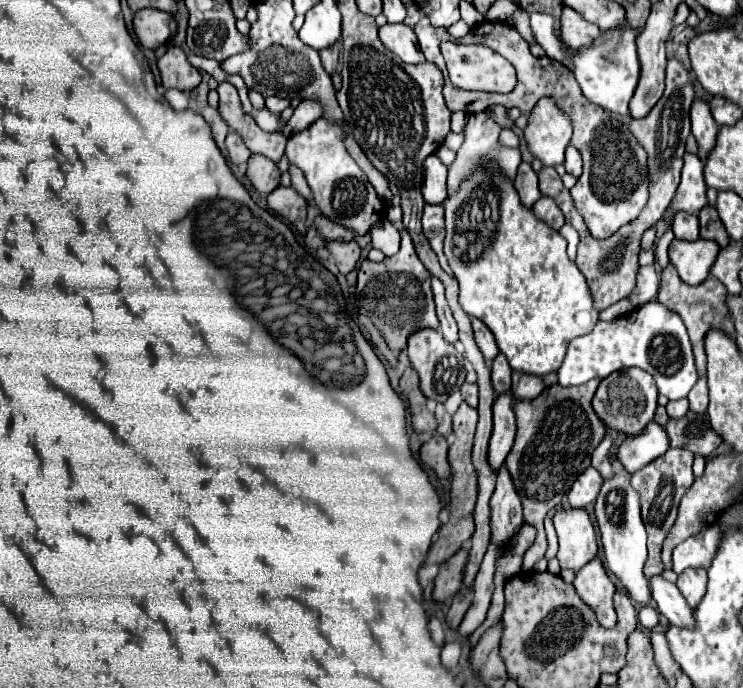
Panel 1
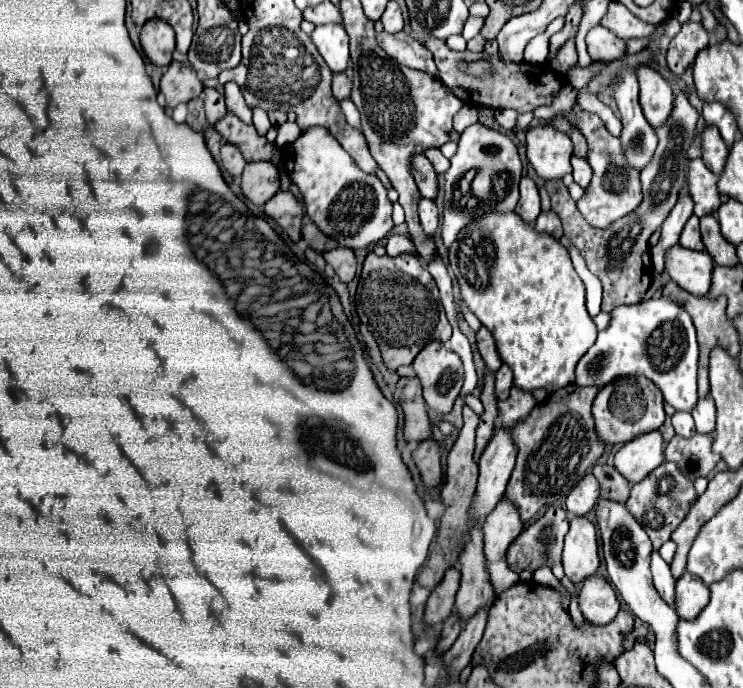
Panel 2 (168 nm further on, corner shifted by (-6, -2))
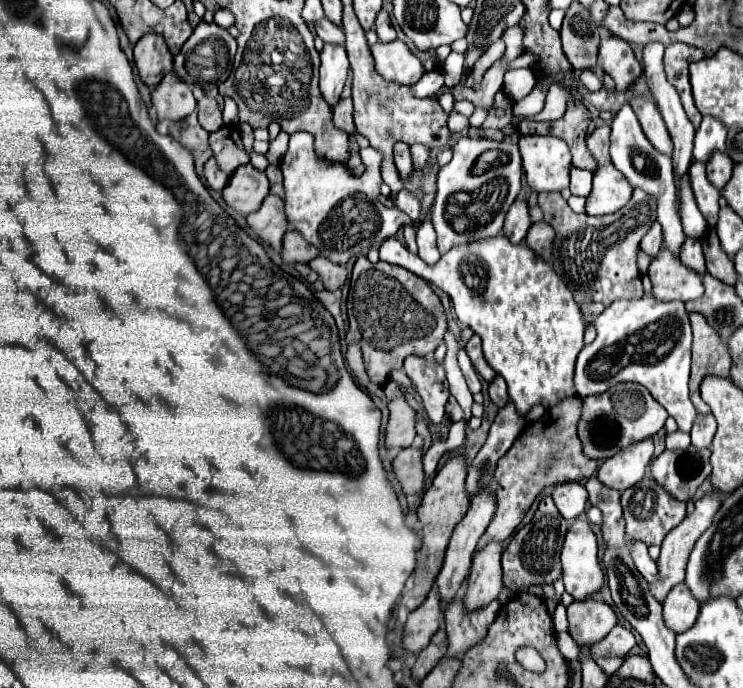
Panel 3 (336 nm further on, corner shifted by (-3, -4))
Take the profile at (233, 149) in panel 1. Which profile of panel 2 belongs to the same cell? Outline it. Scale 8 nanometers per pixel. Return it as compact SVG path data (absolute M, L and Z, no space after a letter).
M222 144L220 156L222 156L222 164L224 164L226 172L228 172L232 178L236 178L236 176L242 174L242 170L244 170L244 166L246 166L246 160L244 160L244 156L240 154L240 150L238 150L236 146L232 146L232 144Z

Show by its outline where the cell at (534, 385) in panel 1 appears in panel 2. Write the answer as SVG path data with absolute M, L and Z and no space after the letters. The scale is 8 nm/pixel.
M514 386L510 392L510 398L504 402L498 402L498 418L502 428L512 430L520 420L524 420L532 412L534 406L536 406L536 400L532 398L532 394L518 390Z

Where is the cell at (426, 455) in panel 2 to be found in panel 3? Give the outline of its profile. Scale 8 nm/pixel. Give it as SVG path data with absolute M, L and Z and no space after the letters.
M405 448L393 460L395 474L403 486L405 494L421 494L425 488L425 472L423 472L423 450L421 448Z

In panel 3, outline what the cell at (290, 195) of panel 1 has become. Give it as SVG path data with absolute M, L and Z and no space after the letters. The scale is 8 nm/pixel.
M269 194L261 208L247 216L247 224L257 232L257 238L261 242L271 244L277 252L283 250L283 236L287 232L287 216L285 216L285 204L279 196Z

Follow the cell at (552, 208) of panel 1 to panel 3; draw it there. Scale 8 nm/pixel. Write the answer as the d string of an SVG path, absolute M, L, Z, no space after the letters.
M535 222L527 232L525 244L535 250L535 254L549 260L553 254L553 234L555 230L547 222Z

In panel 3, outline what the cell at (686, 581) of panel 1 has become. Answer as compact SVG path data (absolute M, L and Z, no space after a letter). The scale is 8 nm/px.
M681 582L663 600L665 624L677 634L685 632L695 624L699 608L701 608L701 604L697 602L697 598L691 594L687 584Z

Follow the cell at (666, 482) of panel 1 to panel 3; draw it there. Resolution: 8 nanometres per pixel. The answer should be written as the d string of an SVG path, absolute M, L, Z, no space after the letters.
M643 478L635 486L621 492L623 518L627 522L627 536L633 540L641 540L647 546L661 544L663 538L685 518L685 502L673 498L659 482L653 478Z

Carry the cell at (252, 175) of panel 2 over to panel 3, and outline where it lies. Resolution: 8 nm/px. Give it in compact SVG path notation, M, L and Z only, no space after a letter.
M251 164L237 168L231 174L229 184L223 188L225 202L243 216L255 212L267 194L269 194L269 180L265 172L253 168Z

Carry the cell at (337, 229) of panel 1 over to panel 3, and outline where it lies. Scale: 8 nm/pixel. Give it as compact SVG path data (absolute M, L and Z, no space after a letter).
M287 230L285 238L283 238L283 260L287 264L311 262L317 256L319 256L319 252L315 246L305 242L305 238L301 234L297 234L295 230Z

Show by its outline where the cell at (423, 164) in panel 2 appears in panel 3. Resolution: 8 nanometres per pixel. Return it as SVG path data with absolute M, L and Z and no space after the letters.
M399 142L393 148L393 156L395 156L395 166L399 170L401 178L407 178L413 174L413 160L411 160L411 150L407 144Z

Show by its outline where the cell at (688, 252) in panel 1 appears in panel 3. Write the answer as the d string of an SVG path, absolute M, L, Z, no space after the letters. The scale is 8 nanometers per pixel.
M663 248L653 260L647 270L653 282L653 296L657 300L695 300L703 296L703 280L693 268L685 266L673 252Z

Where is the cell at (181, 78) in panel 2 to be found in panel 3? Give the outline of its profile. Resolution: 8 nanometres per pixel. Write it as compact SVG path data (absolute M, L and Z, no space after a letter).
M169 72L153 88L153 106L157 108L159 120L181 120L195 110L195 96L187 82L183 82L175 72Z

